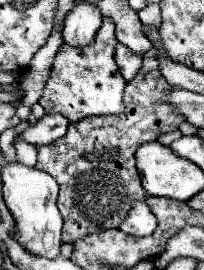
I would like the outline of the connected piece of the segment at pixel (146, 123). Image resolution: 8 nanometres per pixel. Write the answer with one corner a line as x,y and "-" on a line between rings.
151,50
143,58
143,68
139,70
139,76
125,88
123,102
127,106
127,112
123,116
91,116
87,120
79,120
75,124
69,124
69,130
63,138
47,146
37,146
41,158
37,156
35,166
51,174
59,184
57,206
63,216
63,242
75,242
79,240
79,236
101,232
107,228
117,228
123,222
127,208
131,208
135,200
145,198
145,190
141,186
141,178
135,168
133,154
139,148
139,144
157,140
161,134
175,130
183,122
181,116
175,116
175,110
167,104
167,100
163,100
163,88
167,88
167,82
159,72
155,50

